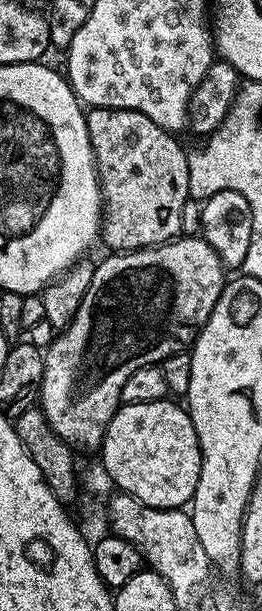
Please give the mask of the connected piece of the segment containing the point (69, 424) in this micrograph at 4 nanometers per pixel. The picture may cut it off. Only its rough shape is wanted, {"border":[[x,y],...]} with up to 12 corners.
{"border":[[198,234],[94,264],[40,407],[101,449],[136,370],[187,351],[228,269]]}

